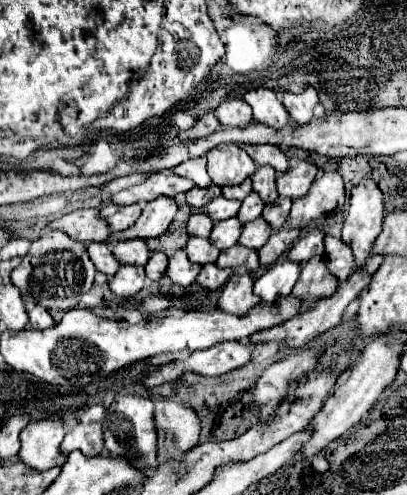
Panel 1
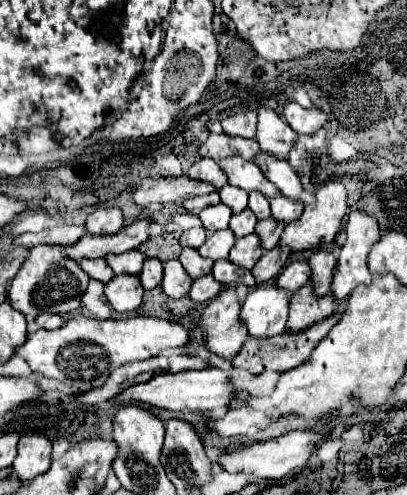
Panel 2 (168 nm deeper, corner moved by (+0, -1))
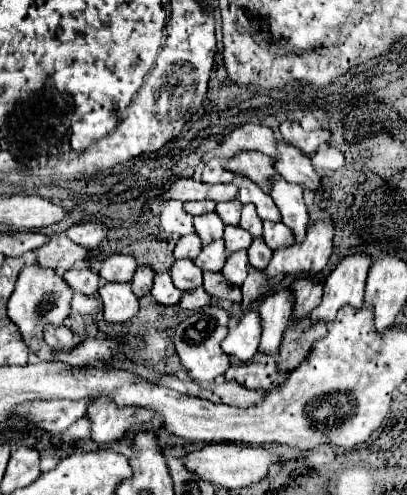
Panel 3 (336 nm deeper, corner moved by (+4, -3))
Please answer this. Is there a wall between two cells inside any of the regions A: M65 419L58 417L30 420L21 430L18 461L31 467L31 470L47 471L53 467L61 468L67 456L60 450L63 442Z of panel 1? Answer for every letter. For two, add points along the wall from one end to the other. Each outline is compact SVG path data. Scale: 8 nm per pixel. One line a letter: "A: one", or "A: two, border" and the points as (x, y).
A: one

